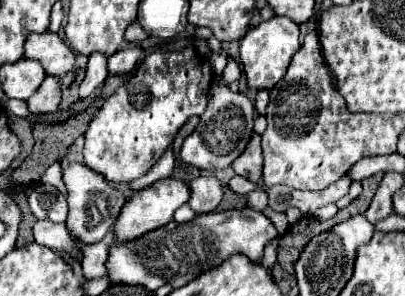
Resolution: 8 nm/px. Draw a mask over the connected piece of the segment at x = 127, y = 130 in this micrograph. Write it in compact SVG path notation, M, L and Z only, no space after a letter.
M192 46L180 52L152 52L144 58L144 62L136 68L136 72L124 82L116 94L112 94L98 114L88 124L84 132L84 164L98 174L104 174L110 182L132 182L144 176L162 152L172 144L176 132L190 116L202 116L208 104L210 86L214 80L214 72L208 60L200 60Z

